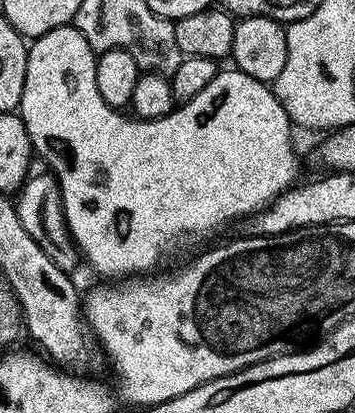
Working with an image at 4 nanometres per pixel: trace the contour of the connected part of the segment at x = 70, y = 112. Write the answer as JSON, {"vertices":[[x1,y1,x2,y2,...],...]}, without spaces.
{"vertices":[[71,24,58,26,56,30,45,32,39,38,34,39,27,52,25,88,21,92,17,114,23,119,24,126,28,130,32,151,38,157,40,154,47,161,48,168,55,173,55,178,59,181,57,189,60,200,63,202,64,219,67,222,70,236,78,247,78,253,84,259,87,257,88,264,97,273,107,277,104,279,119,280,124,276,139,276,144,272,154,271,156,269,154,266,158,264,163,249,174,238,179,238,182,234,211,234,214,230,229,225,230,222,238,223,248,215,263,210,279,194,296,185,295,177,301,170,301,162,299,158,291,162,291,154,285,148,285,140,290,136,293,123,285,112,285,108,279,103,279,97,275,95,274,89,268,83,259,82,253,76,249,76,237,68,230,68,231,70,223,68,218,71,215,78,210,80,209,84,205,85,205,88,201,89,201,92,197,93,197,96,176,105,165,117,136,120,131,116,126,118,123,115,126,113,120,112,116,107,105,104,105,100,101,100,101,92,97,92,96,57,96,52,92,50,88,40,85,40,85,36]]}

